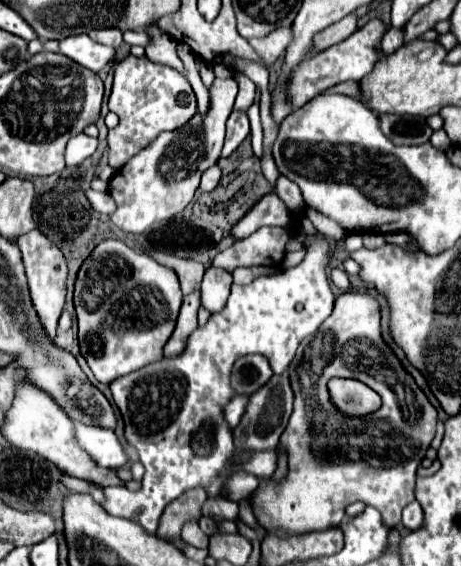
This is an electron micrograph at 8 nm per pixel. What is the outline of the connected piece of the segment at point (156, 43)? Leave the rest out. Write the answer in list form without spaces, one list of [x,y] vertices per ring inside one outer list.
[[[146,27],[146,33],[152,39],[150,45],[146,47],[146,57],[150,57],[154,63],[162,63],[176,69],[180,75],[186,77],[186,67],[176,55],[174,39],[170,39],[170,35],[166,35],[164,31],[158,31],[158,27]]]

